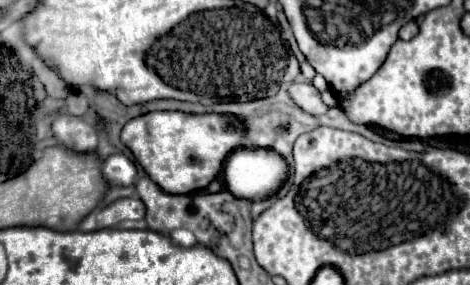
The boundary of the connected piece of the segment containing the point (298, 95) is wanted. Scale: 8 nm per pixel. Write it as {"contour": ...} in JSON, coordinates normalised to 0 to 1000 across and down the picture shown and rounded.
{"contour":[[[623,288],[615,302],[615,337],[628,351],[632,372],[640,372],[657,400],[687,400],[696,393],[696,372],[683,358],[679,316],[657,288]]]}

